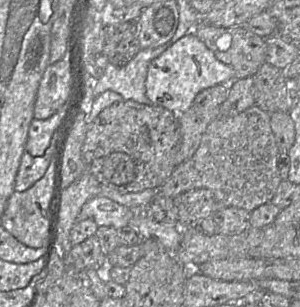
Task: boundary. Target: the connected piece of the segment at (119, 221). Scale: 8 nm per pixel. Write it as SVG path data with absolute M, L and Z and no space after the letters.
M96 196L87 201L81 208L77 221L92 219L98 227L109 226L121 229L134 217L132 209L120 205L103 196Z

